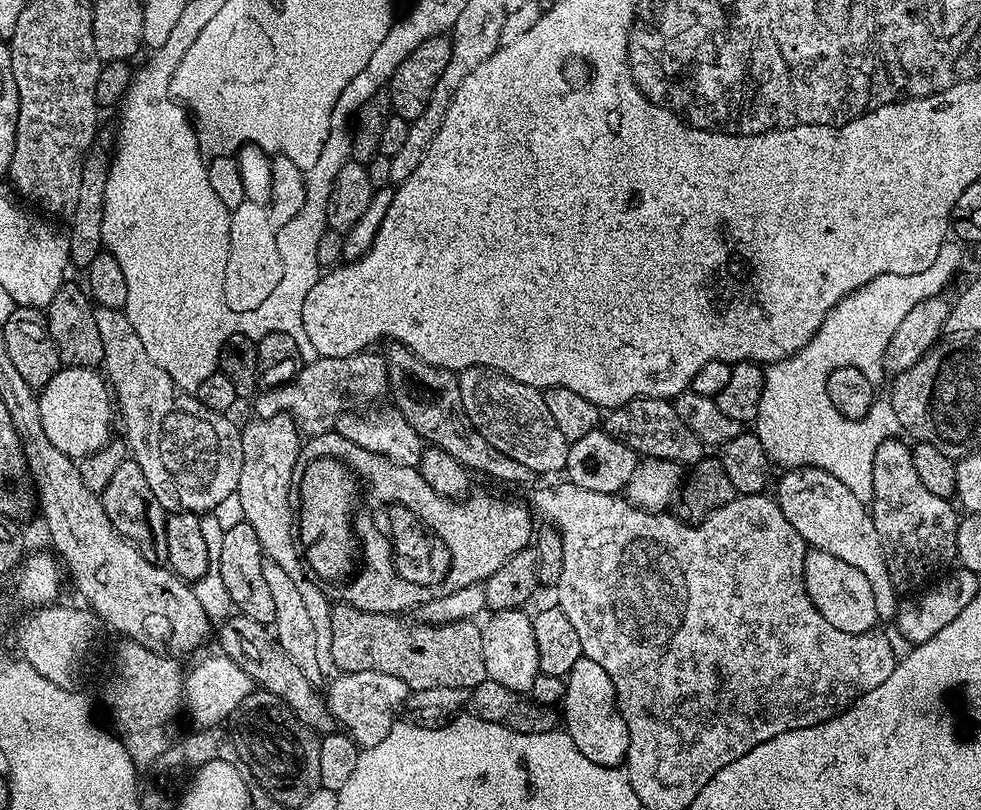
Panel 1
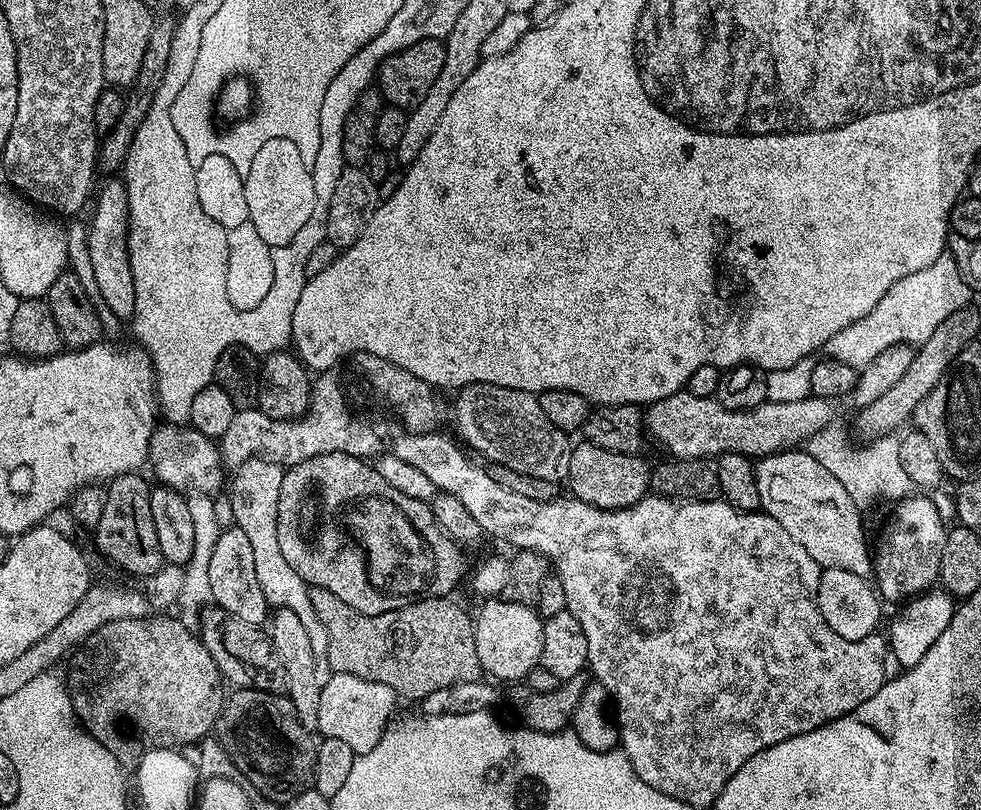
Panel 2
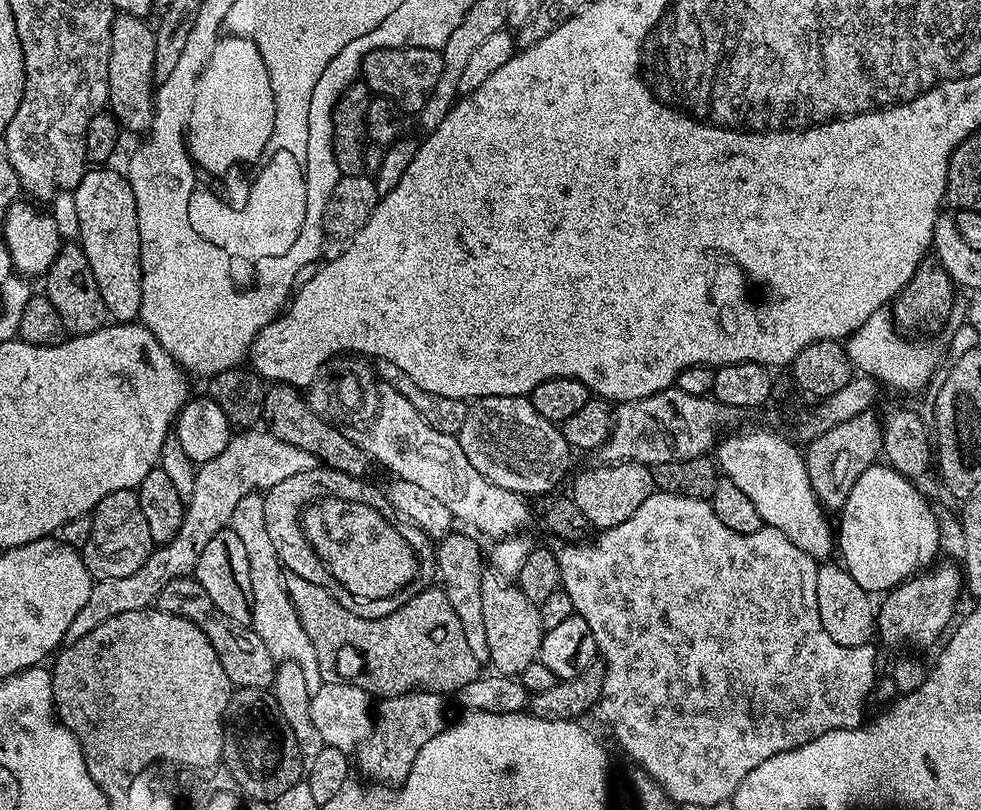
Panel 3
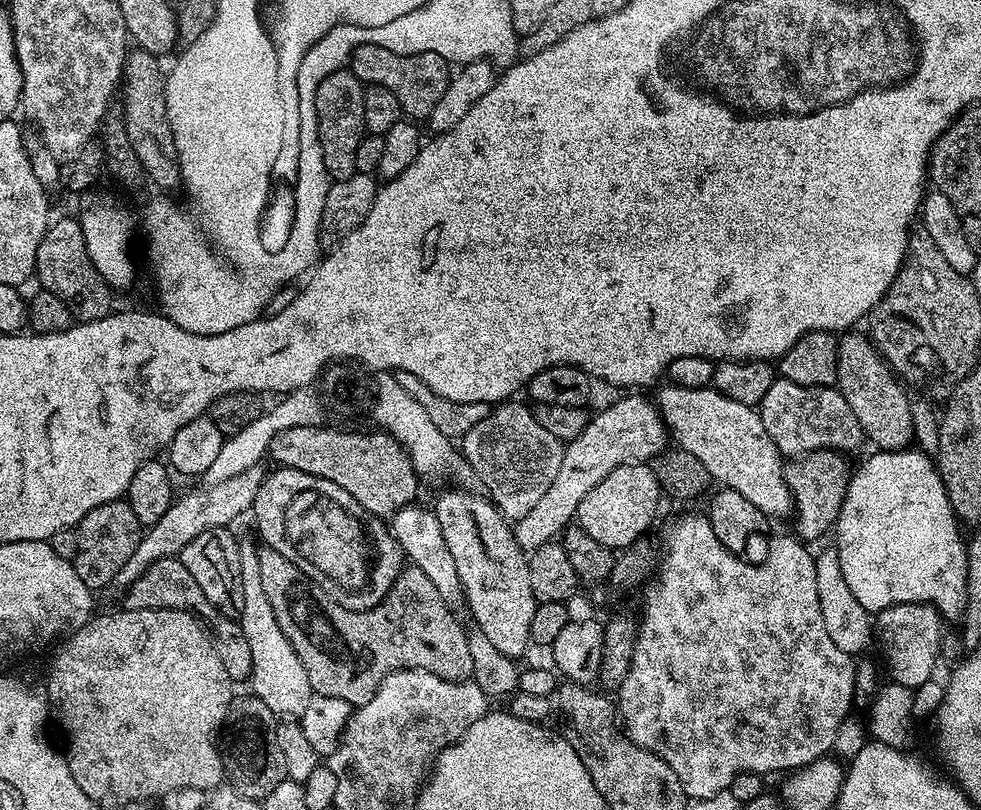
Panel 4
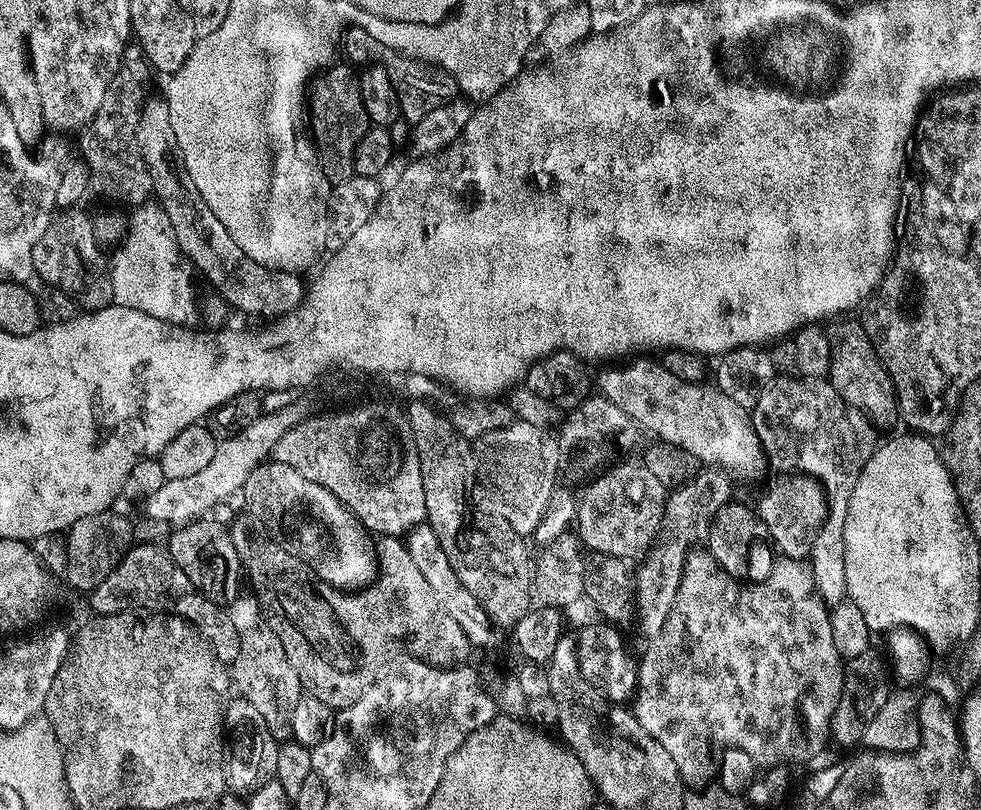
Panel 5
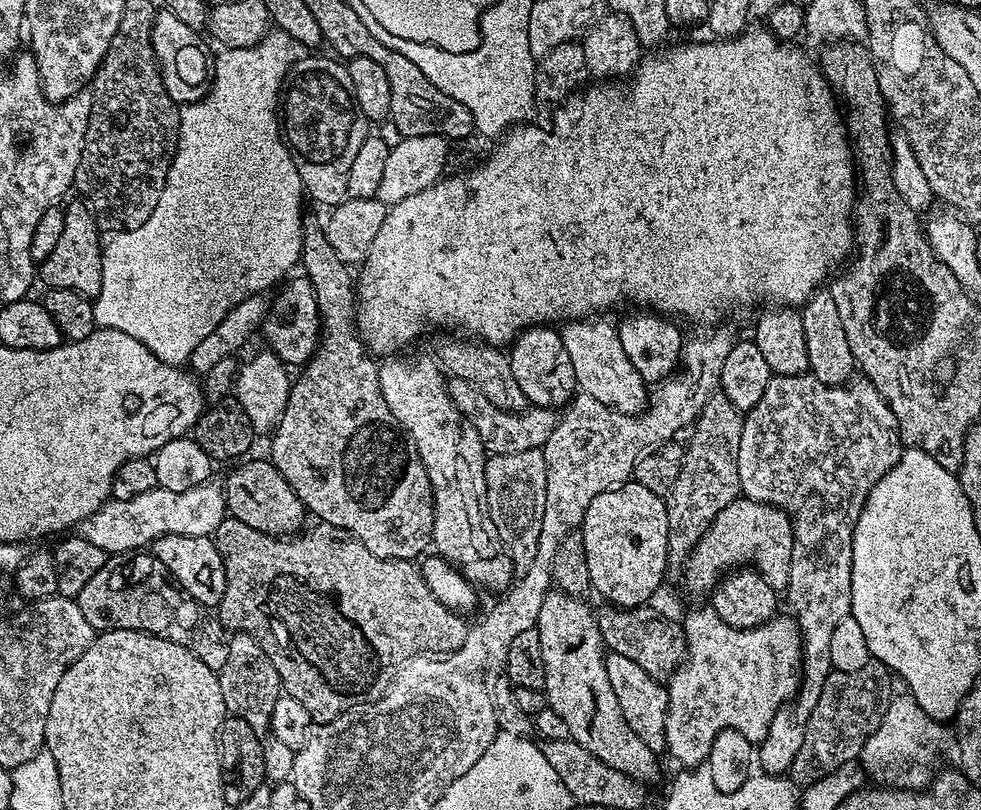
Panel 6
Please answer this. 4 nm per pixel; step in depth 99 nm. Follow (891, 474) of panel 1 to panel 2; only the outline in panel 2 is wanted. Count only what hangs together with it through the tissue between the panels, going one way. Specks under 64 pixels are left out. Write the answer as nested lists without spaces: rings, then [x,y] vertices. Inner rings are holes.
[[[909,494],[902,500],[895,501],[892,517],[884,528],[884,549],[874,556],[874,587],[883,603],[903,605],[913,597],[929,591],[940,579],[940,562],[942,560],[942,546],[948,537],[948,528],[936,509],[932,500],[927,500],[924,494]]]

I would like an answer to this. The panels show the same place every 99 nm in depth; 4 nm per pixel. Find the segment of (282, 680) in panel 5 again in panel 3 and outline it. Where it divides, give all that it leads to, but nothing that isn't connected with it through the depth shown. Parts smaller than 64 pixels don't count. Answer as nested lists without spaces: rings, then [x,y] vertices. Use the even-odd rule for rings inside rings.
[[[252,492],[242,498],[238,506],[234,506],[230,527],[234,534],[238,534],[238,538],[242,538],[242,546],[246,546],[246,558],[250,558],[251,628],[256,631],[258,638],[262,638],[262,642],[266,642],[266,650],[273,660],[296,664],[302,674],[306,674],[308,689],[311,692],[318,691],[322,683],[318,654],[314,654],[314,642],[310,642],[284,585],[282,565],[274,550],[274,542],[270,542],[270,534],[266,530],[266,506],[260,492]]]

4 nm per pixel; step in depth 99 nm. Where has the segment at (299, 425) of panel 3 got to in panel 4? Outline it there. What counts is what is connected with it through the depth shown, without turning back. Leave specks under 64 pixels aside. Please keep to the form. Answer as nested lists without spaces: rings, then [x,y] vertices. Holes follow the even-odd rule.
[[[339,427],[294,428],[276,433],[269,444],[267,455],[276,459],[277,465],[294,470],[302,470],[306,474],[314,474],[318,478],[326,478],[326,482],[334,482],[334,486],[342,486],[346,494],[354,498],[369,514],[381,518],[390,518],[398,510],[409,507],[416,496],[418,477],[406,450],[393,436],[383,430],[376,432],[339,432]]]

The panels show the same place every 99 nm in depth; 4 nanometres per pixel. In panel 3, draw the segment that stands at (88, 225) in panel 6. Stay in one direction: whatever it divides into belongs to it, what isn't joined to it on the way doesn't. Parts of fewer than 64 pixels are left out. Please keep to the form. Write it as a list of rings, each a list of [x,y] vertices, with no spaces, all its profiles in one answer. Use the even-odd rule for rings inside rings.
[[[76,242],[61,243],[56,251],[54,262],[43,277],[43,295],[54,302],[54,310],[58,310],[58,318],[62,318],[62,326],[68,331],[69,337],[85,336],[109,323],[110,317],[104,301],[104,289],[98,279],[98,272],[92,269],[93,261],[89,253]]]

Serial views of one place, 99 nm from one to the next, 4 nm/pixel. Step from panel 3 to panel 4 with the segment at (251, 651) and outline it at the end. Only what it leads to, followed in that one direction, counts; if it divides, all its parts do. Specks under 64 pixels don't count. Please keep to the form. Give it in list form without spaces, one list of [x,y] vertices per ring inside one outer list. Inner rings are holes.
[[[168,556],[164,560],[154,562],[126,589],[130,608],[173,608],[190,612],[197,620],[203,622],[212,634],[212,641],[218,650],[218,658],[222,658],[222,666],[226,666],[226,674],[230,674],[233,682],[247,681],[252,675],[252,659],[250,658],[250,642],[246,642],[246,634],[242,634],[242,626],[235,619],[223,616],[213,604],[208,601],[206,594],[194,582],[190,570],[179,558]]]

